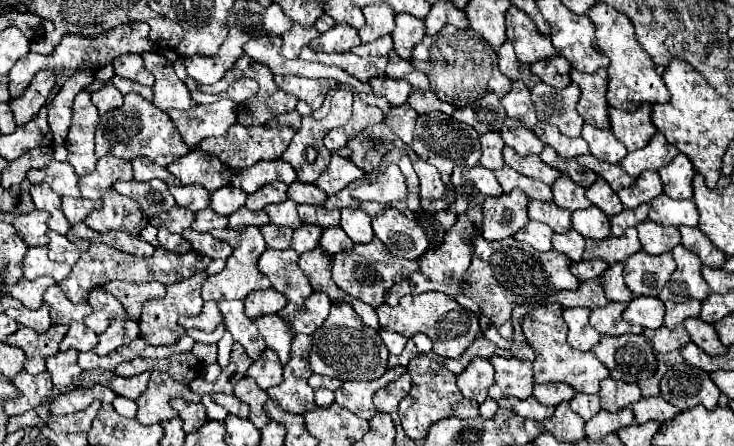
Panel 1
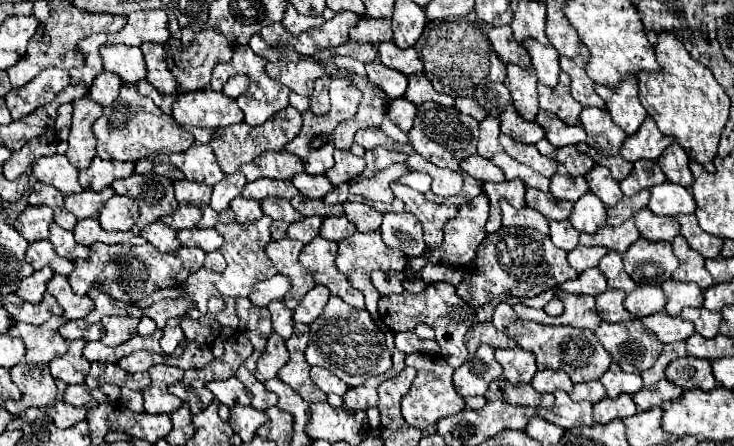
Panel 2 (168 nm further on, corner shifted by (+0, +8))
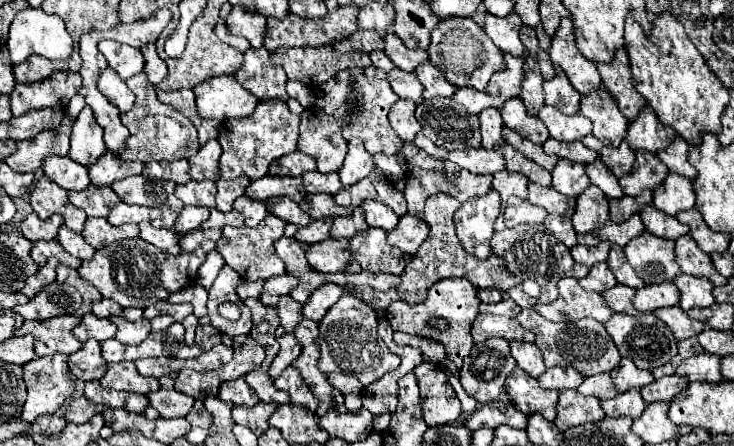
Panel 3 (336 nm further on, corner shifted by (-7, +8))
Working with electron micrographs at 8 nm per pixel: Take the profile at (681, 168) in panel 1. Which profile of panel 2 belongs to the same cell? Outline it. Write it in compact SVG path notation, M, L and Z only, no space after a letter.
M677 142L667 146L667 150L659 156L657 164L661 166L661 170L665 172L669 182L681 184L685 188L689 188L693 184L693 174L689 170L689 156Z

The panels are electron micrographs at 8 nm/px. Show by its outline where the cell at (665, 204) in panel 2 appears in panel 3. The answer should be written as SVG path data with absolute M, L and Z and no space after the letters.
M670 174L658 190L654 190L654 208L662 210L668 216L676 216L682 210L690 210L696 206L696 194L692 188L692 180Z

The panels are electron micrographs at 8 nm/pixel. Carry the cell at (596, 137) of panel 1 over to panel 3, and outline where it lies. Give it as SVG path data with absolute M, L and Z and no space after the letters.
M606 90L590 92L582 98L580 112L594 122L594 138L598 138L604 146L616 148L626 138L628 120L622 116L618 106L614 106L610 94Z

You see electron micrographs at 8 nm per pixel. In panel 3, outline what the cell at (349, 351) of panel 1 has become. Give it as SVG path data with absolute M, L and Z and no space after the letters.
M344 294L320 320L318 370L352 374L364 386L382 378L386 372L396 370L400 364L400 358L388 350L388 346L378 336L376 328L378 328L378 318L376 318L374 310L370 306L358 302L358 298Z

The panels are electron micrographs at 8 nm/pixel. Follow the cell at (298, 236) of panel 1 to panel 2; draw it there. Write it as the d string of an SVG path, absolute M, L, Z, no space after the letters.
M319 216L303 218L301 222L295 222L295 224L289 226L287 236L289 236L289 238L295 238L295 240L301 240L301 242L305 242L305 244L309 244L313 238L319 236L321 222L323 222L323 218L319 218Z

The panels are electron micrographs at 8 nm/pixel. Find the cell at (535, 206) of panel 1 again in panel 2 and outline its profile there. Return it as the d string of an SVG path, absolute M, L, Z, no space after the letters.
M527 188L525 202L527 206L539 210L549 220L565 220L573 210L573 204L569 200L557 200L551 194L545 194L537 188Z

